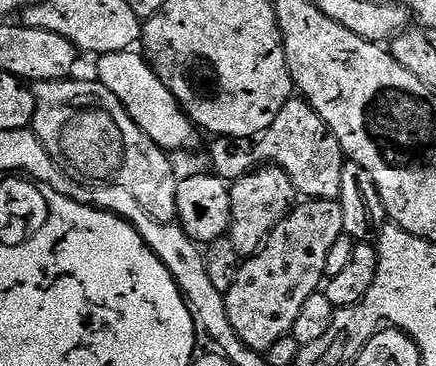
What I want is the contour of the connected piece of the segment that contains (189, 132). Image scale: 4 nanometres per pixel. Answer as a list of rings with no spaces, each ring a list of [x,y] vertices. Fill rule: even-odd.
[[[127,50],[105,53],[100,56],[98,65],[99,81],[108,87],[109,91],[113,91],[113,95],[117,96],[130,118],[149,135],[151,141],[157,143],[160,149],[174,153],[173,151],[181,151],[194,145],[196,126],[188,119],[176,97],[161,83],[159,76],[153,72],[140,52]]]

